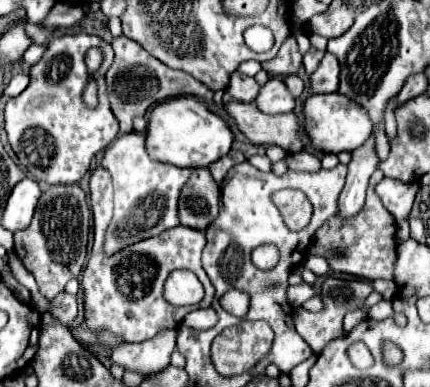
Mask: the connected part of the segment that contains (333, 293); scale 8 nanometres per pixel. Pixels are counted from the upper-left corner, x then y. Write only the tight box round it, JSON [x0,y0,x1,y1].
[293,278,371,352]

